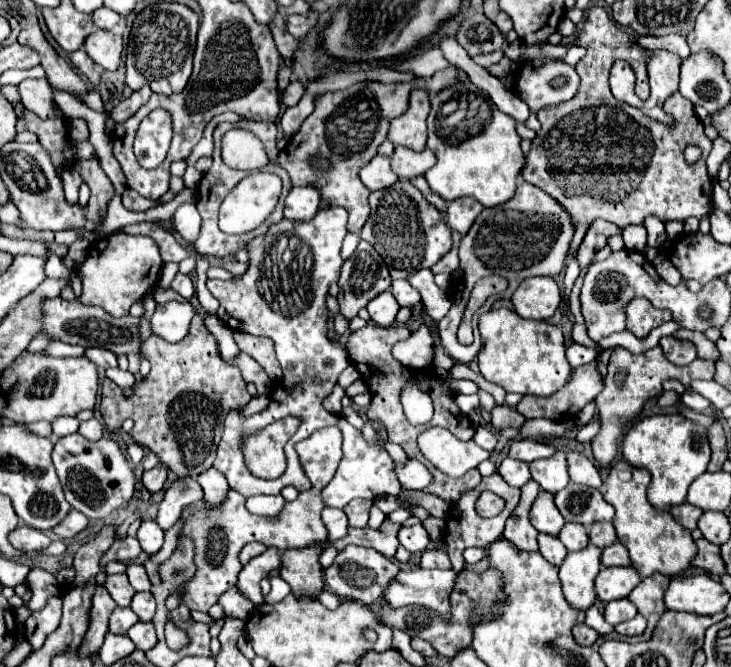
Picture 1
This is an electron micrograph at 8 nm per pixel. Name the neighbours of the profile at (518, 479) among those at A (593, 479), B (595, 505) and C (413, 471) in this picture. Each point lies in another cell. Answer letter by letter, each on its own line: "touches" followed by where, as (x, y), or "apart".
A: apart
B: apart
C: apart

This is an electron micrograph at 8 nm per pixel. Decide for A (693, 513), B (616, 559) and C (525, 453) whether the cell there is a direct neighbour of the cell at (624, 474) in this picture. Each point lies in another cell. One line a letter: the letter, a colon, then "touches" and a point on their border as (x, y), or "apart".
A: touches (678, 522)
B: touches (626, 550)
C: apart

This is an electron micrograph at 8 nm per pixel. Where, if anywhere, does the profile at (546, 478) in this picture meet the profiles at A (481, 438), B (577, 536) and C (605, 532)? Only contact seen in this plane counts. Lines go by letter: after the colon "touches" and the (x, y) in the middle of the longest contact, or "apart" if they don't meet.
A: apart
B: apart
C: apart

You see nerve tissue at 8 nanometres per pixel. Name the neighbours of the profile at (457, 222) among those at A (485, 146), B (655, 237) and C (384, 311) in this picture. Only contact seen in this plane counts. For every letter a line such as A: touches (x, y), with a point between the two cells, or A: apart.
A: touches (468, 196)
B: apart
C: apart

